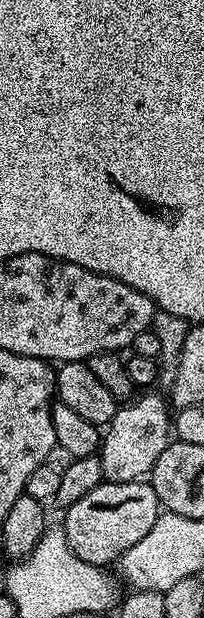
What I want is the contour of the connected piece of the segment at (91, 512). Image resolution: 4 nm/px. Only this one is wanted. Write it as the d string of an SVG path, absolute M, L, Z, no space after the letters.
M151 481L101 482L94 492L86 492L82 500L67 507L62 529L74 556L101 568L115 563L128 549L150 532L162 513L158 496Z

